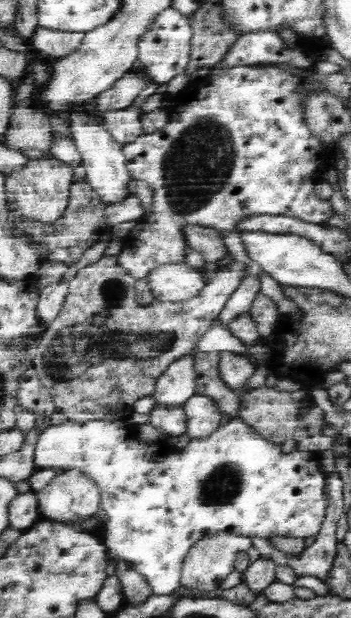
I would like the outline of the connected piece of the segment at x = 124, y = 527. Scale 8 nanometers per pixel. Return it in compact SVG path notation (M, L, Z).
M232 418L229 423L218 427L214 435L208 439L191 439L184 447L176 448L163 441L154 442L153 444L139 441L134 434L133 427L128 420L114 421L86 421L86 423L73 423L67 421L60 425L46 424L41 431L34 453L34 464L37 470L59 468L61 470L78 470L83 472L88 478L94 480L100 492L100 511L106 514L106 521L101 522L100 537L107 548L109 559L122 560L131 564L131 568L137 571L140 576L148 582L154 594L159 596L170 595L175 589L181 586L181 573L183 563L188 551L199 540L219 532L230 532L233 535L240 535L246 538L268 538L272 535L294 537L305 540L306 538L316 536L322 526L327 505L324 498L324 481L326 475L320 471L320 455L316 452L298 450L296 448L292 453L282 453L281 445L267 441L262 438L253 428L243 423L238 418Z

